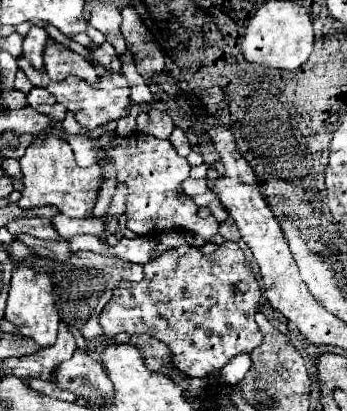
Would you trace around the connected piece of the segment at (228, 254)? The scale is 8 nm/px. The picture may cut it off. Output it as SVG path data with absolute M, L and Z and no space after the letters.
M225 241L225 245L219 245L211 255L203 255L197 247L191 245L179 245L145 263L143 281L121 281L115 287L111 301L103 309L99 323L107 339L117 333L147 333L171 347L173 361L183 375L207 377L211 371L223 369L235 355L251 353L255 347L259 347L261 331L255 323L255 311L258 310L260 299L261 291L253 269L237 243Z

